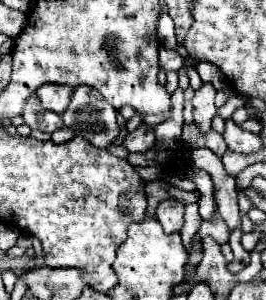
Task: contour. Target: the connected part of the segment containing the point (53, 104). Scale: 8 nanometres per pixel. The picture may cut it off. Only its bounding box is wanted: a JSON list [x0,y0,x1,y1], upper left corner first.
[35,85,73,115]

